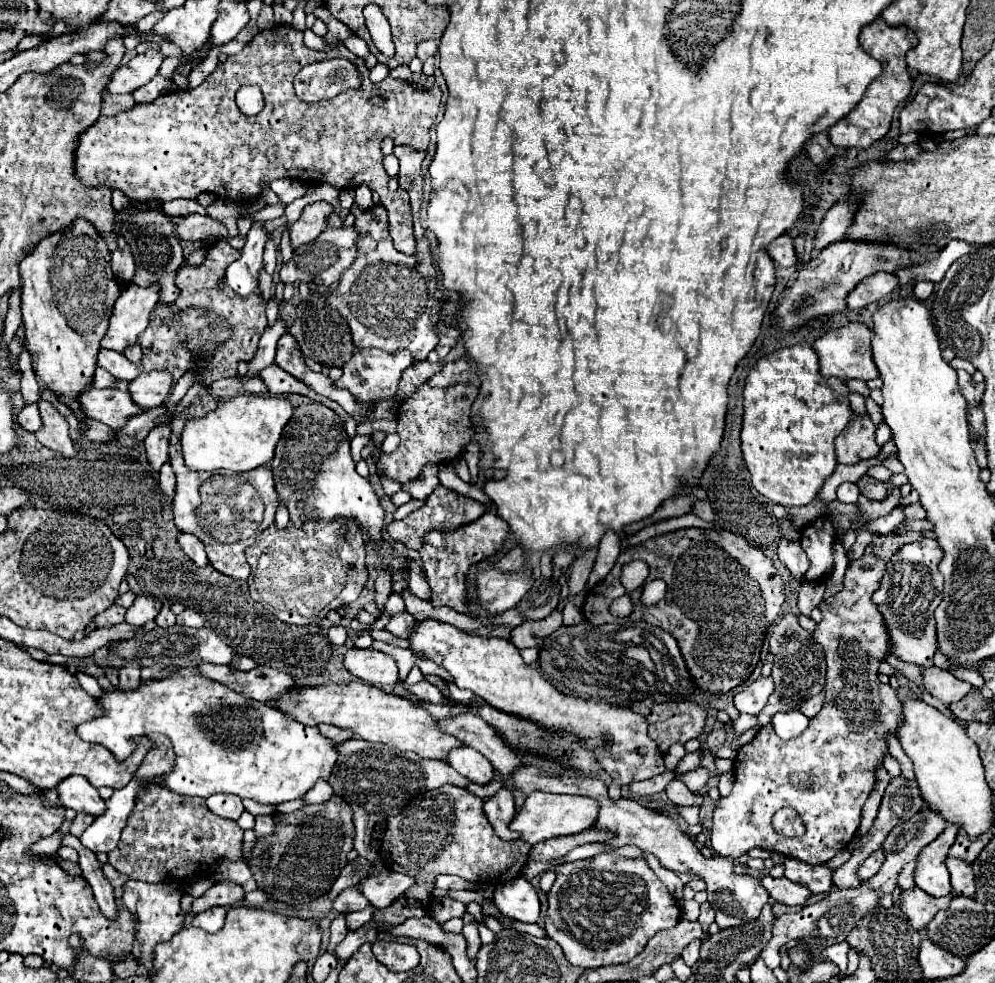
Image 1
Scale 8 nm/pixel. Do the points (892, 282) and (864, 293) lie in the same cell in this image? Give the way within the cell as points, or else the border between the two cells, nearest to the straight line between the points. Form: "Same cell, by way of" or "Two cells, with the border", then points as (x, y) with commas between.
Same cell, by way of (876, 286)

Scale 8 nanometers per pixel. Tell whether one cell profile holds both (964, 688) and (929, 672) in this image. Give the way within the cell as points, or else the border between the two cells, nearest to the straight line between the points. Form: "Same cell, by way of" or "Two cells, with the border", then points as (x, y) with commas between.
Same cell, by way of (945, 690)

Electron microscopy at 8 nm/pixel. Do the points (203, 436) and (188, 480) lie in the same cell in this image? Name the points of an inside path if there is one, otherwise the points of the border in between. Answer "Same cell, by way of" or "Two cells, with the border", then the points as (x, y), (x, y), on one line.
Two cells, with the border (192, 414), (191, 419), (188, 419), (183, 426), (182, 436), (180, 437), (184, 463), (192, 471), (219, 472)

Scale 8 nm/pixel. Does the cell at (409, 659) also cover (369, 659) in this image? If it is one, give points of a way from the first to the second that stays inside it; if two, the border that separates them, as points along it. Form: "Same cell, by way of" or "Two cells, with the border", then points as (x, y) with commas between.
Two cells, with the border (372, 648), (392, 656), (392, 659), (396, 661), (396, 665), (399, 669), (399, 680)

